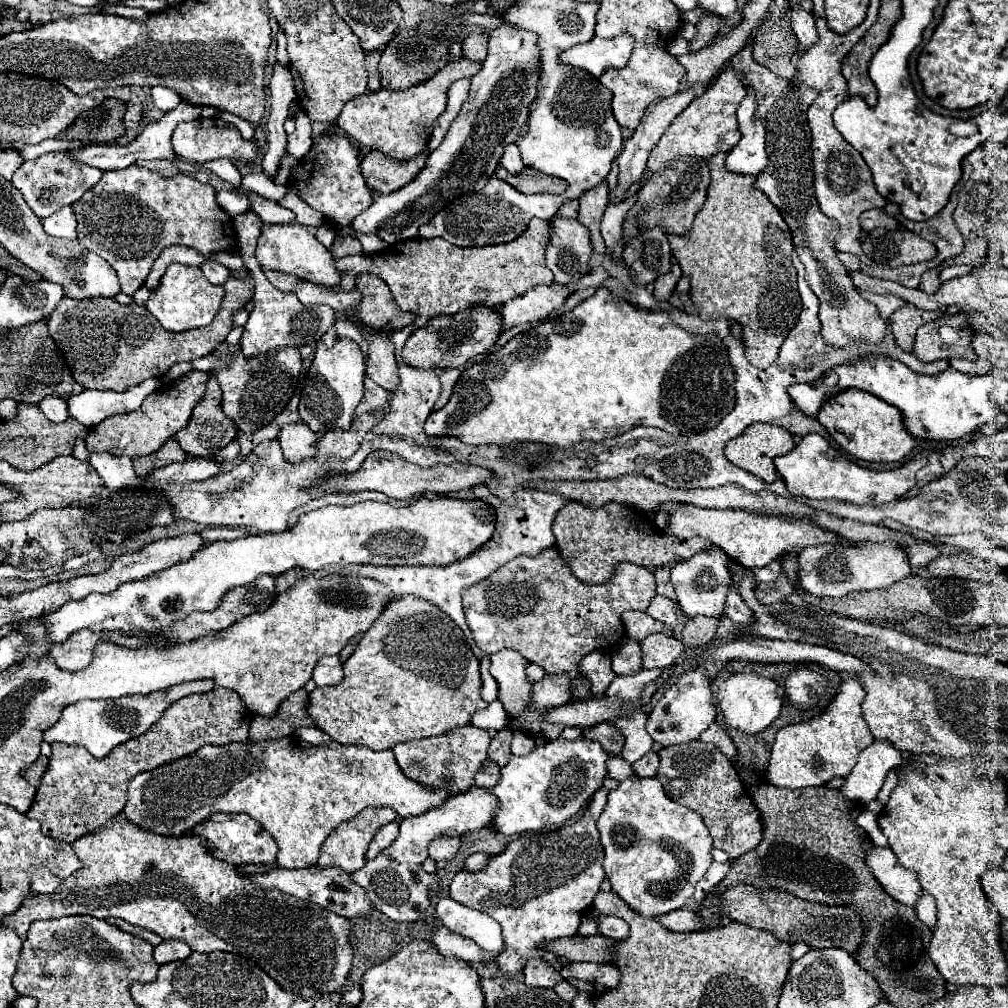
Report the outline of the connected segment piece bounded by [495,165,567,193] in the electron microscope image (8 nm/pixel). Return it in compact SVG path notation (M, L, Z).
M499 165L499 169L495 171L495 177L507 181L521 193L563 193L567 189L567 183L563 179L545 175L531 167L525 167L523 173L519 173L519 175L513 175Z

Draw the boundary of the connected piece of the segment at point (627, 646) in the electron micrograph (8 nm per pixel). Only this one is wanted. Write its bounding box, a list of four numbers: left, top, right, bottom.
[613,639,641,675]

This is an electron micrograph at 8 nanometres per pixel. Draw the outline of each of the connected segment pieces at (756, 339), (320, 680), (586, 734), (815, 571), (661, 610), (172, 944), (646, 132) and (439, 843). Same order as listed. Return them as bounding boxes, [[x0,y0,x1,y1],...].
[[667,153,801,369],[313,655,343,687],[583,723,623,753],[799,543,911,599],[647,595,677,629],[153,939,191,965],[609,89,695,203],[429,837,460,861]]

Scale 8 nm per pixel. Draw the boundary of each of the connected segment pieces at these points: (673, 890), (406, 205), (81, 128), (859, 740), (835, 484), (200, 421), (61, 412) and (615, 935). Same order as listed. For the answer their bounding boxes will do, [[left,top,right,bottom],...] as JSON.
[[597,775,713,917],[337,25,541,245],[55,99,127,145],[767,679,873,789],[775,435,929,507],[175,375,237,457],[39,397,69,423],[587,911,629,941]]

